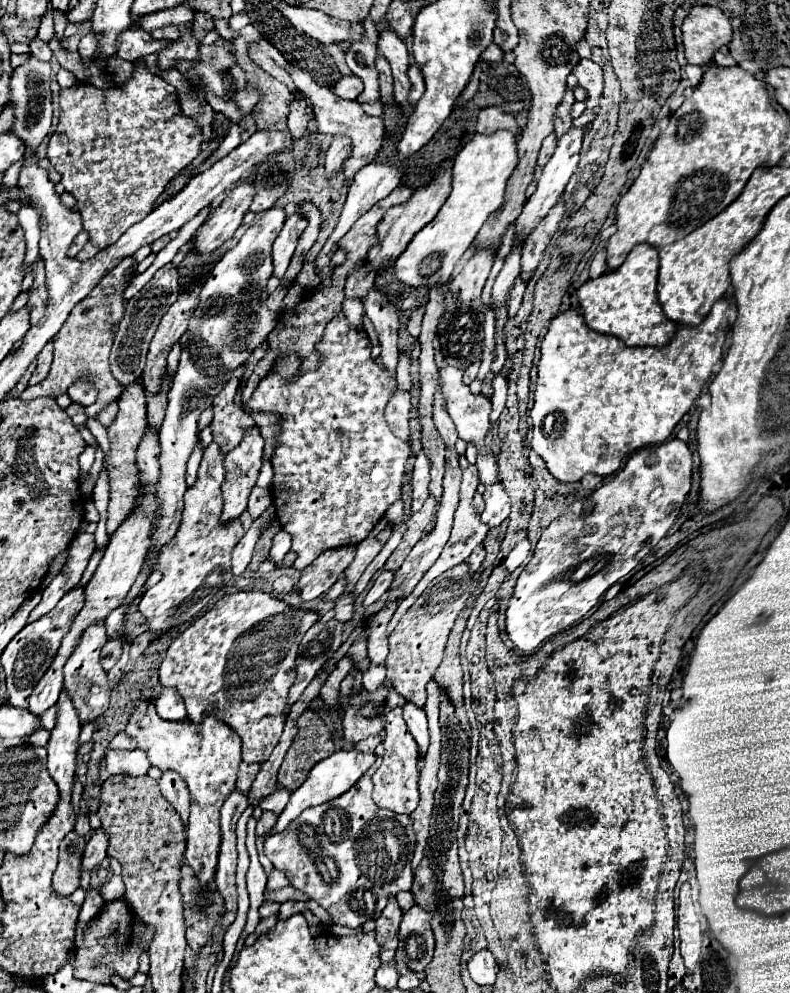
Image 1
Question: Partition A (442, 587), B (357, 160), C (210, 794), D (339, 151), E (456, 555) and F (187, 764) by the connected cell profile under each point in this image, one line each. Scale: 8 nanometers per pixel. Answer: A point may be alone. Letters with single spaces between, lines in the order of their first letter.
A
B
C F
D
E

